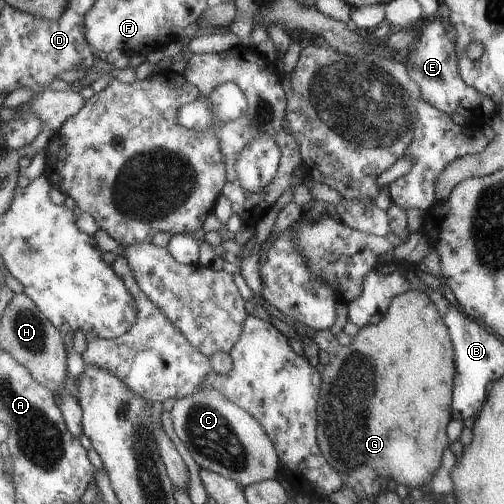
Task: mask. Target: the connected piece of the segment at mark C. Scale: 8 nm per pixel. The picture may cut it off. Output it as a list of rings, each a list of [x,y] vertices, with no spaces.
[[[201,389],[175,399],[169,414],[173,432],[200,468],[234,480],[242,487],[273,479],[281,469],[273,443],[263,427],[239,405],[218,393],[218,390]]]

